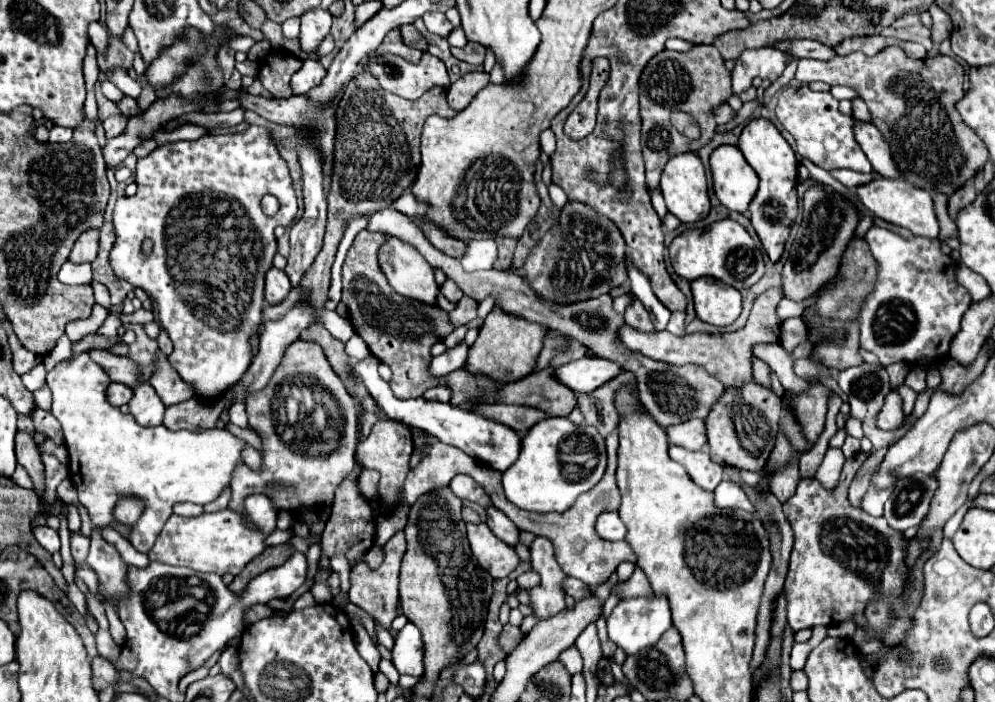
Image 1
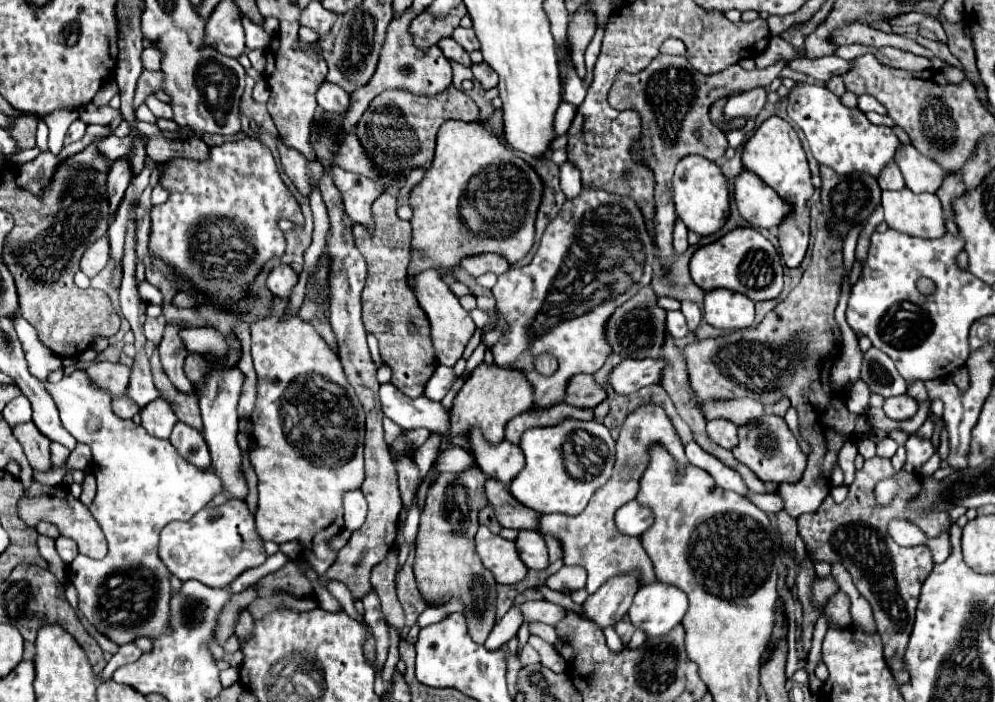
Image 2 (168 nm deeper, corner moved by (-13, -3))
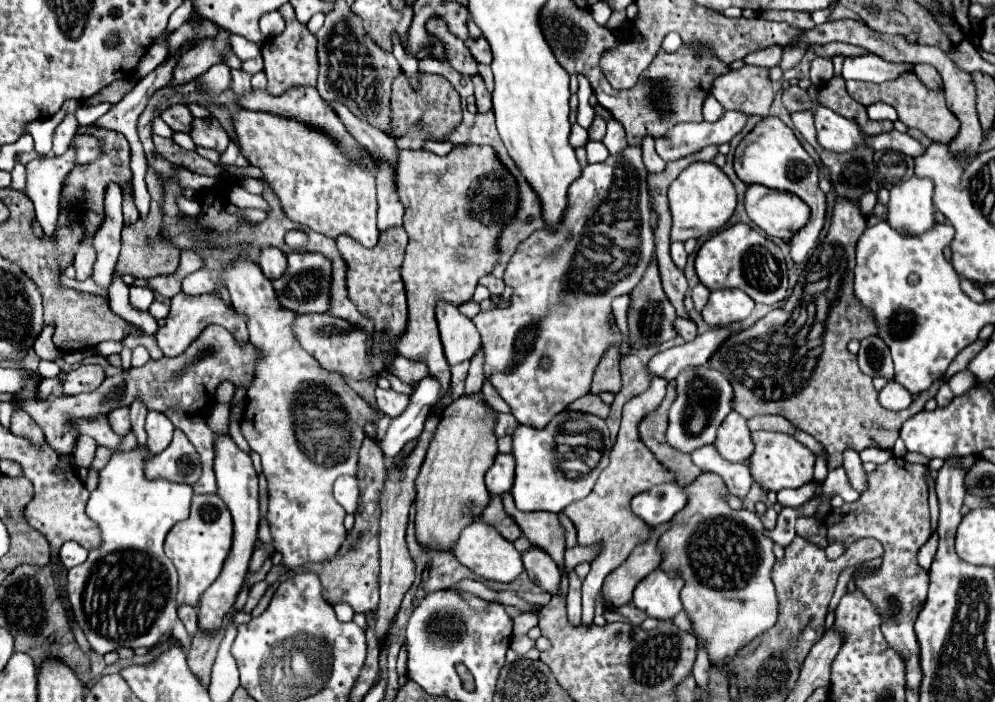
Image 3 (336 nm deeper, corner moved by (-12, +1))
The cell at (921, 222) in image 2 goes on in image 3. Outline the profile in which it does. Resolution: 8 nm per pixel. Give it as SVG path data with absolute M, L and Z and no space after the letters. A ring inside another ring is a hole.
M909 178L891 188L887 222L903 234L927 232L933 224L933 182L929 178Z

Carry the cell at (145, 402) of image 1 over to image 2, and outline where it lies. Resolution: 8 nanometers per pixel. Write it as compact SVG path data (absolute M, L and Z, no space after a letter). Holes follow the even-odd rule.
M156 398L150 404L146 404L140 414L142 414L142 426L154 438L170 438L170 432L178 422L170 404L162 398Z

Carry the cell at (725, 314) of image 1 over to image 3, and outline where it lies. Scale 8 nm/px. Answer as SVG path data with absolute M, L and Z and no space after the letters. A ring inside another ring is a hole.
M713 290L703 308L703 320L713 328L727 326L745 320L753 306L755 302L743 290Z

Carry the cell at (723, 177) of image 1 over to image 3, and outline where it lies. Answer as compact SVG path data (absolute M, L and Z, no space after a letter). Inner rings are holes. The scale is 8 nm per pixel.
M759 184L747 186L745 210L765 234L777 236L785 242L805 228L811 216L809 206L797 196L789 192L773 192Z

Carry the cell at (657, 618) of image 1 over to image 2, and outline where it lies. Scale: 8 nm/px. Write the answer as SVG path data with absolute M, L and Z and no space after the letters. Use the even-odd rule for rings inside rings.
M652 582L642 586L628 612L632 626L642 630L648 638L670 634L688 610L688 596L676 586Z

